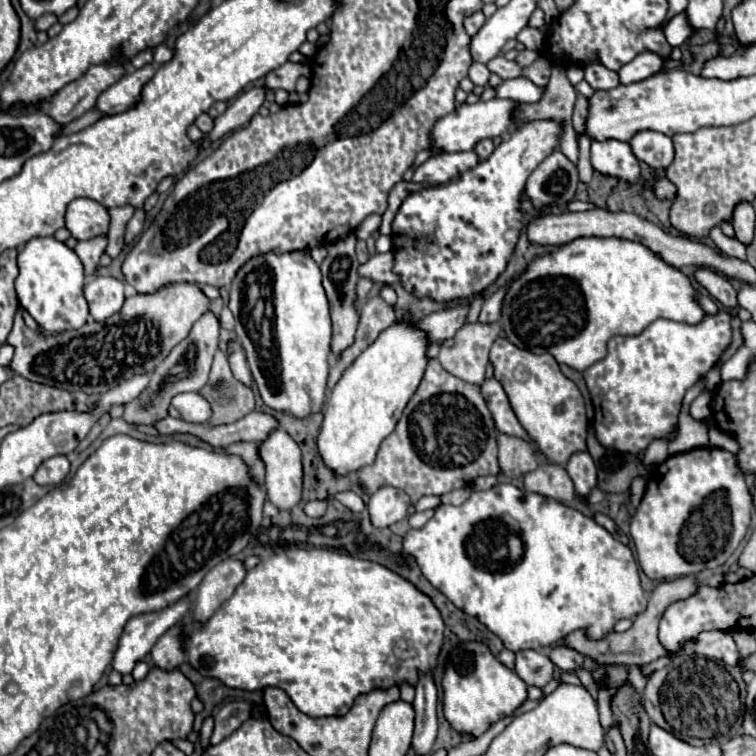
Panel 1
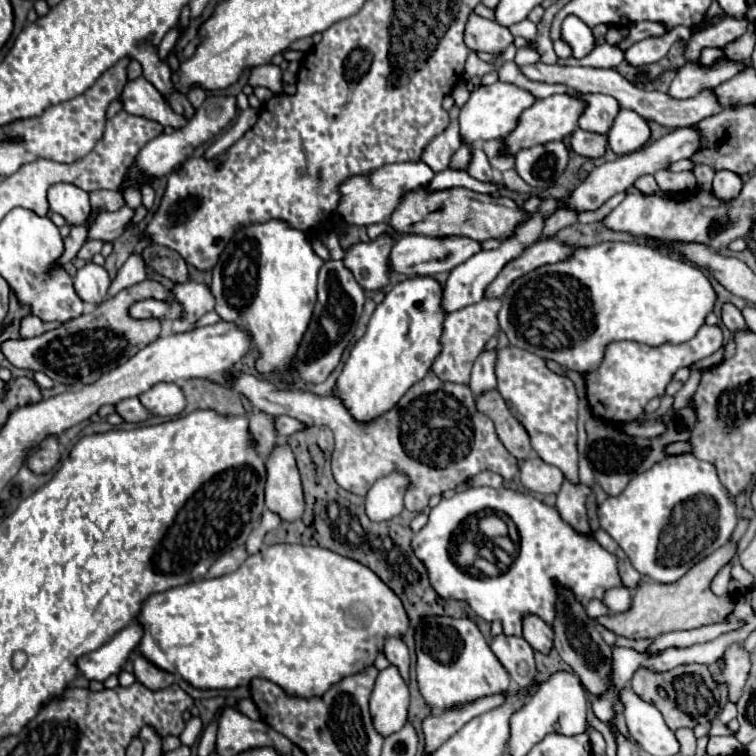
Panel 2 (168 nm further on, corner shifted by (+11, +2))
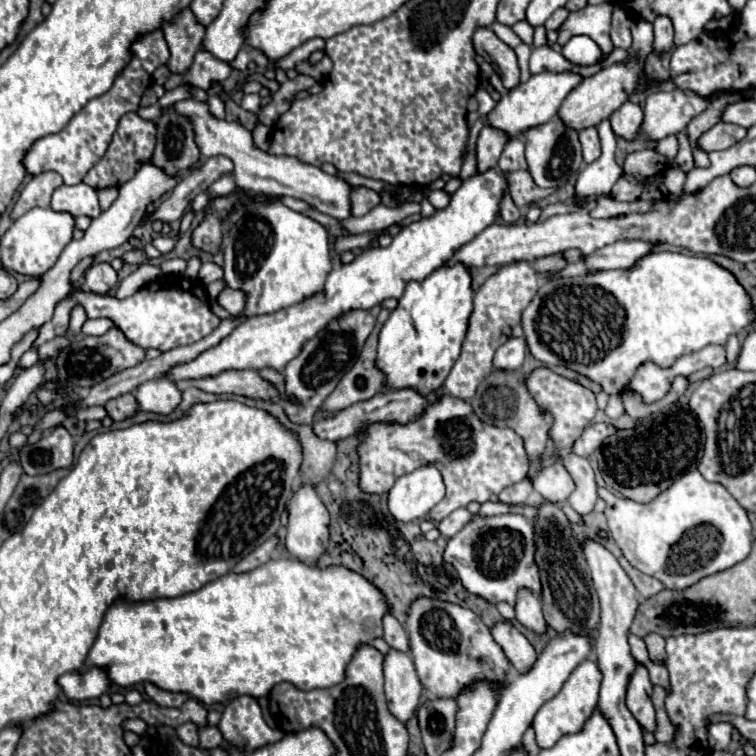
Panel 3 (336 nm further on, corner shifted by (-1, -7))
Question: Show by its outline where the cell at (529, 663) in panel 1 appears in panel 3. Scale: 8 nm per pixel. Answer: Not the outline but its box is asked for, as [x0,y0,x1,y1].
[492,622,536,672]

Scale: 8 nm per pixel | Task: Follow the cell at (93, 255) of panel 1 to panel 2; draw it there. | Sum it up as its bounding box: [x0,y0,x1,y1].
[88,205,134,241]

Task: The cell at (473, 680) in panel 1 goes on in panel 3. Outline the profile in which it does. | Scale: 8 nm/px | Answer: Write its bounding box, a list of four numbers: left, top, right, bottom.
[406,596,510,698]

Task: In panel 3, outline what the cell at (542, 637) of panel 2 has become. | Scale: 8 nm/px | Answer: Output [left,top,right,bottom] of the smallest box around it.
[514,588,546,632]

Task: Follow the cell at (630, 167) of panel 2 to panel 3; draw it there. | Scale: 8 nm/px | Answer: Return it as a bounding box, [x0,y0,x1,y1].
[698,122,746,152]

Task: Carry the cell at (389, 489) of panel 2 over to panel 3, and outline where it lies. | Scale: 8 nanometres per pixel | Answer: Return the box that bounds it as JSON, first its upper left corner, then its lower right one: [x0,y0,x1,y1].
[388,466,446,522]

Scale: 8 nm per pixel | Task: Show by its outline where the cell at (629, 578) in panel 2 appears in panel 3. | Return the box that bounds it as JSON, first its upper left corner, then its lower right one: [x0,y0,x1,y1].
[618,556,664,598]

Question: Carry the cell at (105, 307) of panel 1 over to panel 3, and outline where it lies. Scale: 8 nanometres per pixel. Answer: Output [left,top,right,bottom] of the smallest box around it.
[86,262,116,294]

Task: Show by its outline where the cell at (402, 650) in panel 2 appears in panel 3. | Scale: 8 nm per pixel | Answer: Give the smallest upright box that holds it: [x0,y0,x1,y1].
[382,614,408,652]

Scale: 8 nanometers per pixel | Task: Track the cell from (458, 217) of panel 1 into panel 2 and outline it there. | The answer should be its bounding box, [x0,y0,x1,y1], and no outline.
[500,93,584,157]

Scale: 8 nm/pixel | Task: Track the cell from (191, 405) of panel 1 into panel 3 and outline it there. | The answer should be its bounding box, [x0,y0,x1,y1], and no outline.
[134,378,180,414]

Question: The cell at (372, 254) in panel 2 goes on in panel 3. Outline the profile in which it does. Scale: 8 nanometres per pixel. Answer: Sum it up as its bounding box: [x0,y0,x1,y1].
[168,168,508,382]

